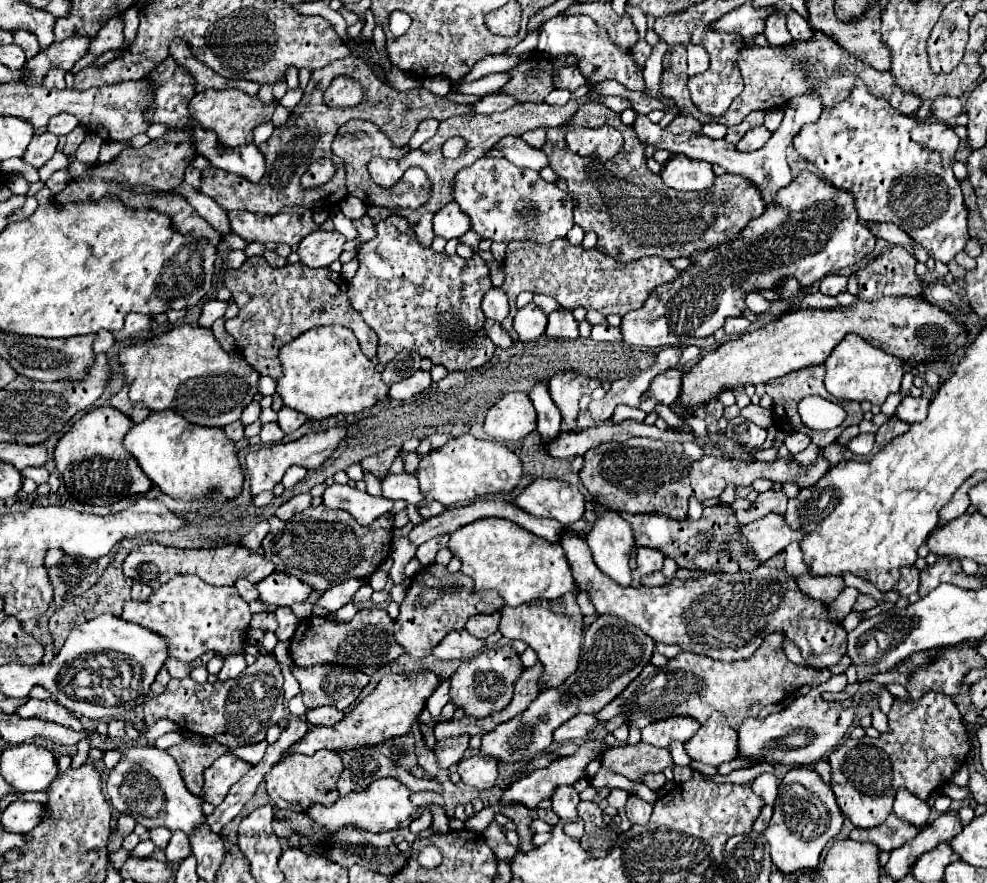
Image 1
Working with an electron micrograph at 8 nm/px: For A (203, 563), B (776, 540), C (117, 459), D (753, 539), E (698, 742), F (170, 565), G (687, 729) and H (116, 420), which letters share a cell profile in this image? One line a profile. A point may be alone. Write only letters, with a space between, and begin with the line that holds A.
A F
B D
C H
E
G

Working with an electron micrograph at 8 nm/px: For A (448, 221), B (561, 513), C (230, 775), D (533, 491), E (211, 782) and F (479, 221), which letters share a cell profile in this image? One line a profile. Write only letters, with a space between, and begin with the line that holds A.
A
B D
C E
F

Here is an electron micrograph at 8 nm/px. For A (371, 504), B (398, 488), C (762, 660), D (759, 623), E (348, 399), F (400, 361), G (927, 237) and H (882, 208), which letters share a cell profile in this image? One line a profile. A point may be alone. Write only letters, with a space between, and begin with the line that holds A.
A
B
C
D
E
F
G H

